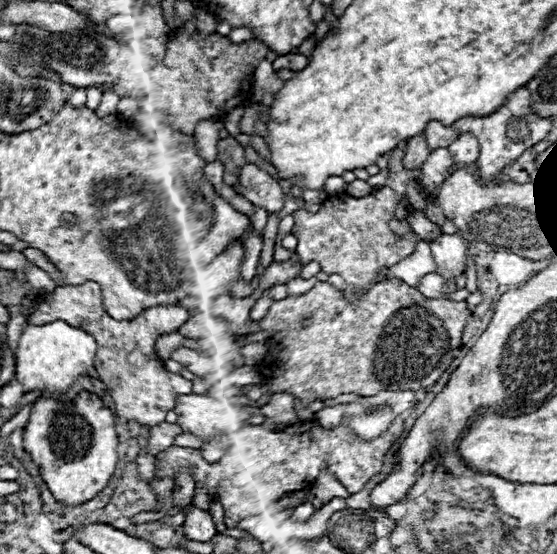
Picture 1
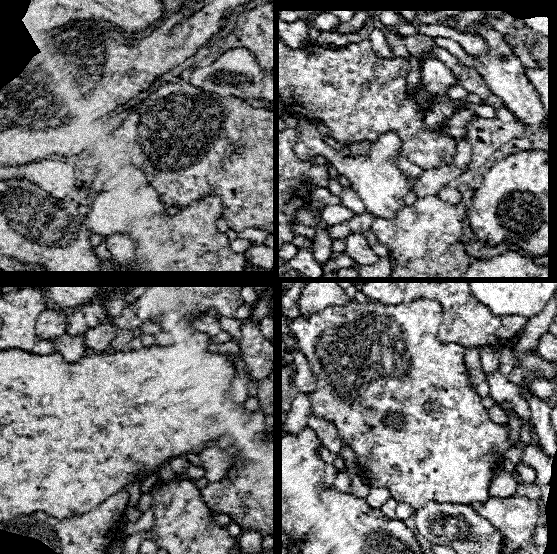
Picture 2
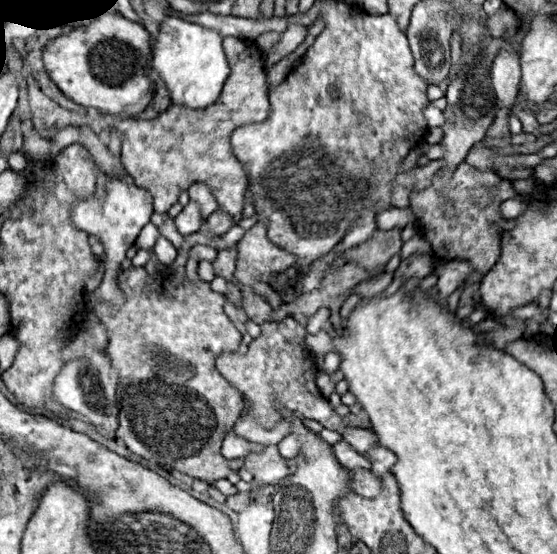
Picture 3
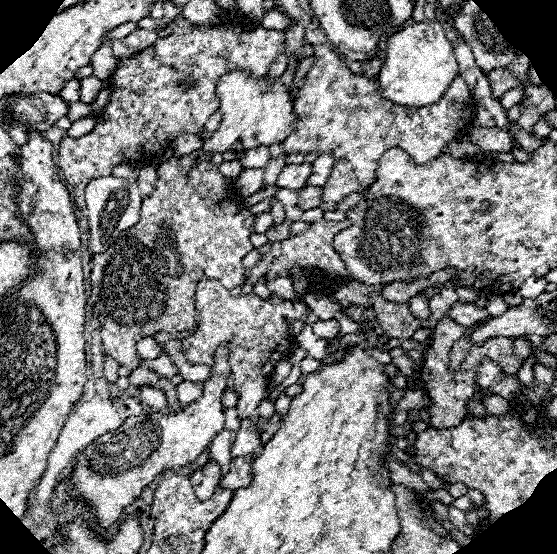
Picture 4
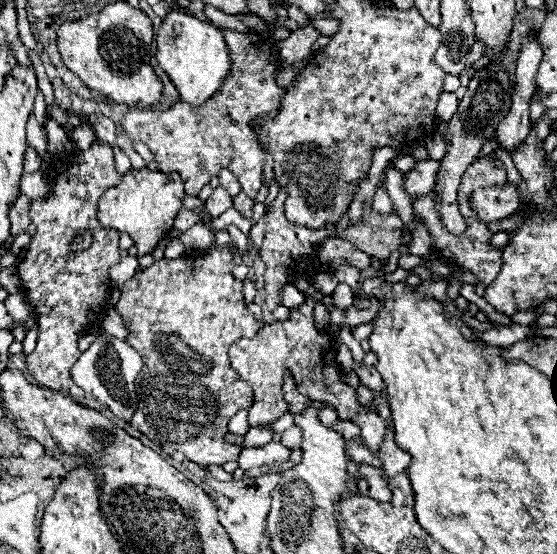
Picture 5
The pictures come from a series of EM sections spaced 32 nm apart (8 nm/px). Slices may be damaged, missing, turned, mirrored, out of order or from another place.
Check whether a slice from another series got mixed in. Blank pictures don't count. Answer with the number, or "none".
none

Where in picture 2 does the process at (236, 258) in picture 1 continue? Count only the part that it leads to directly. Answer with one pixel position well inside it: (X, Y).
(319, 291)

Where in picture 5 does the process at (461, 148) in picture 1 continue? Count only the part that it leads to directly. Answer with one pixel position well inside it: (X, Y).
(372, 483)

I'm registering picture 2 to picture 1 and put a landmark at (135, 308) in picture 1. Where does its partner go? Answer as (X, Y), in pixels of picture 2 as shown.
(411, 306)

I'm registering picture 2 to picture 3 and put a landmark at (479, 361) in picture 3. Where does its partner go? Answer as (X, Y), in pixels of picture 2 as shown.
(126, 462)

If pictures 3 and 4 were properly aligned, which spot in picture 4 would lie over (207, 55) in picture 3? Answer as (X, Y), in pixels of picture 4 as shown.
(436, 74)

